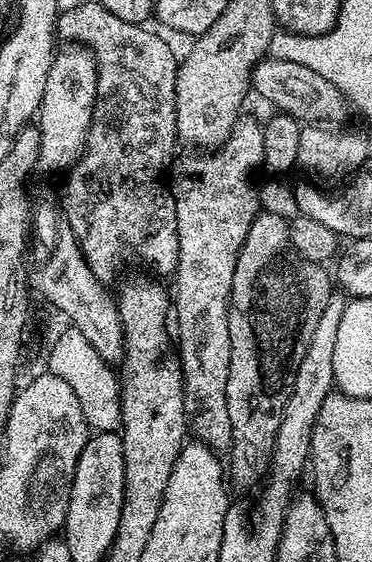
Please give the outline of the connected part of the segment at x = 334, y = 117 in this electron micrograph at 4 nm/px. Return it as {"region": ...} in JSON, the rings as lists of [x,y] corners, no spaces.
{"region":[[[262,59],[255,66],[251,76],[251,85],[254,94],[268,99],[275,106],[276,112],[298,117],[307,125],[339,125],[349,112],[349,104],[341,92],[325,77],[313,73],[313,69],[305,69],[305,65],[296,65],[294,61],[280,59]]]}

